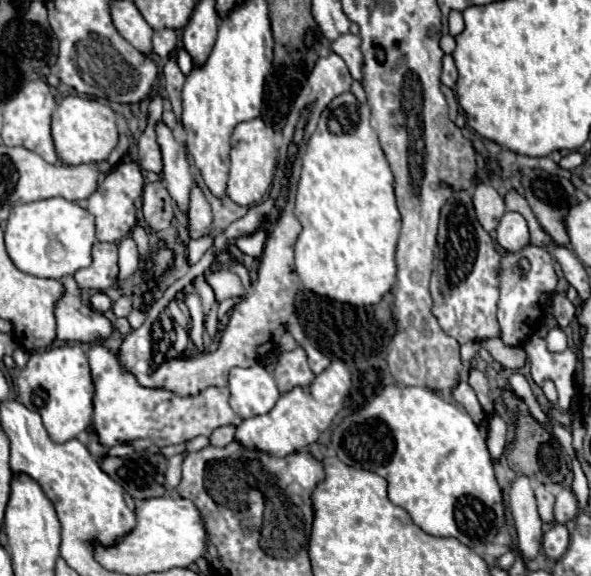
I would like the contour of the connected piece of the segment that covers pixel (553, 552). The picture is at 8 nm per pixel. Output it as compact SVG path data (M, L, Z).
M552 525L544 537L542 537L542 547L544 547L544 553L552 559L560 559L566 549L568 549L568 541L570 541L570 533L568 533L568 527L566 525Z

